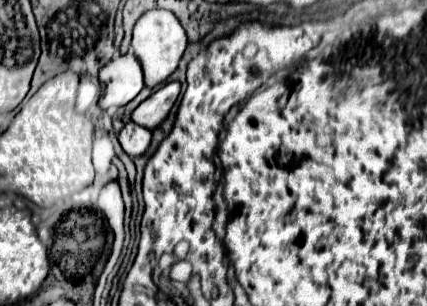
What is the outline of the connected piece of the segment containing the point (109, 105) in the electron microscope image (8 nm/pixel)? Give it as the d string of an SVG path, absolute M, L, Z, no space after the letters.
M125 53L125 55L119 55L113 61L109 61L99 71L99 81L103 85L103 95L99 99L99 107L107 109L107 111L125 107L145 87L141 65L133 57L133 53Z

